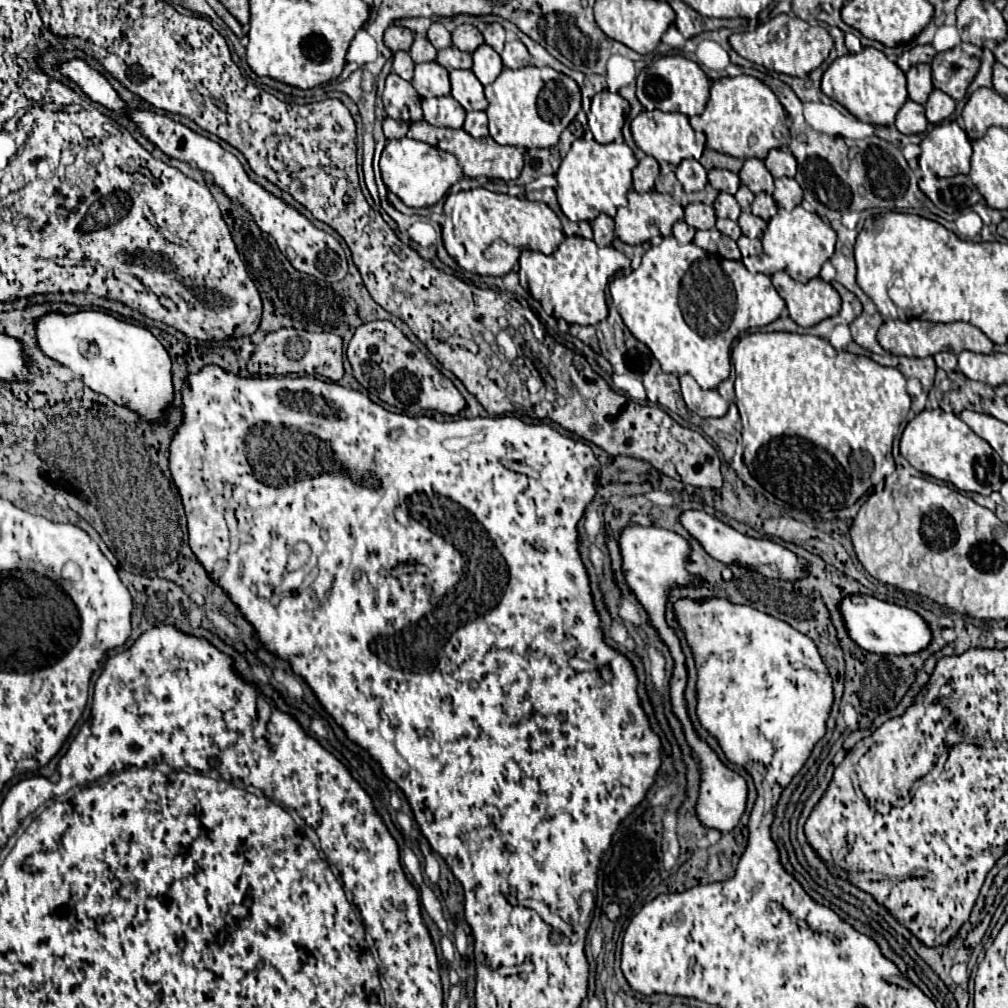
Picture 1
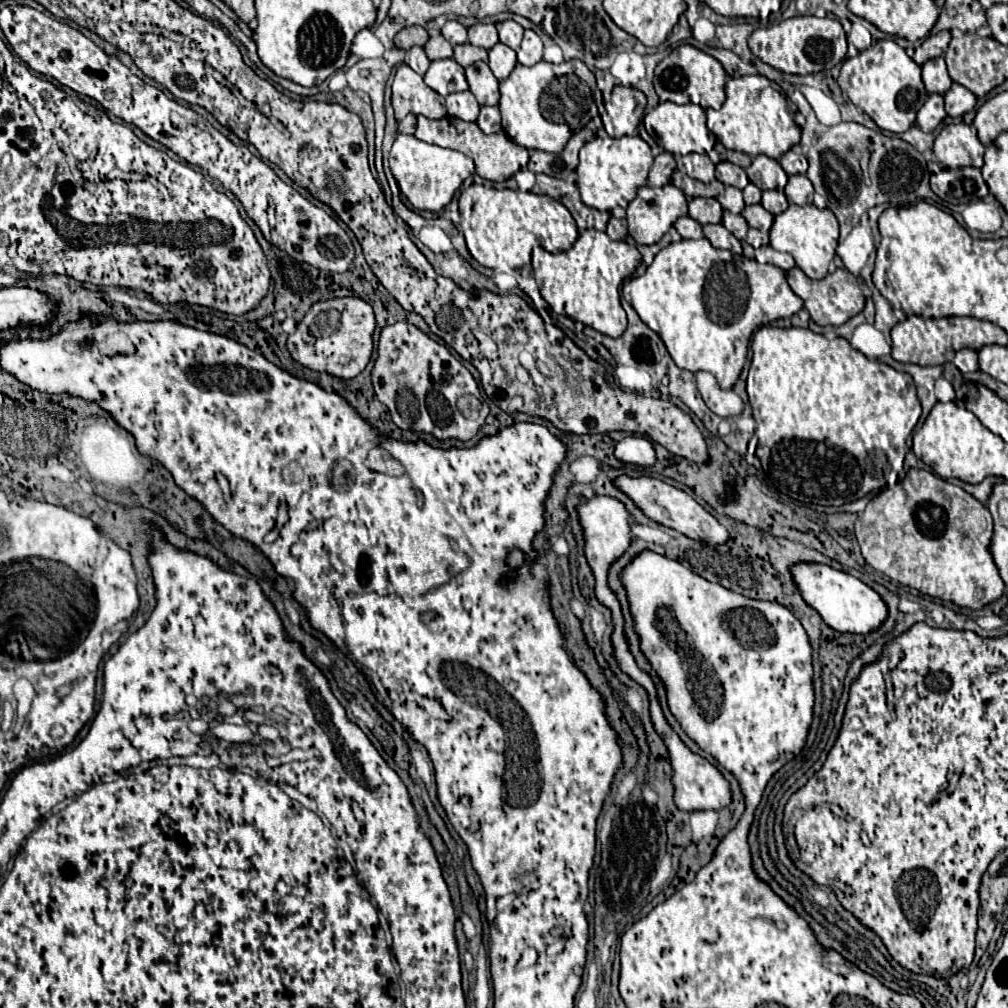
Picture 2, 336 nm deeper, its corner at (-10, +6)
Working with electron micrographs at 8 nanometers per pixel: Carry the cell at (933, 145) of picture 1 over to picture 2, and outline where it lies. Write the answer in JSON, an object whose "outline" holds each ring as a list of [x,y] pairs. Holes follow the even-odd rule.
{"outline":[[[964,122],[948,124],[940,130],[932,148],[940,165],[947,169],[976,166],[982,168],[984,146],[980,142],[975,127]]]}

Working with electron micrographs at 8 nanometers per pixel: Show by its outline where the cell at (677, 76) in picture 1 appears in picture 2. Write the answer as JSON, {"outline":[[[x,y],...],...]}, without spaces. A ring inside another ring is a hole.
{"outline":[[[684,44],[676,50],[672,50],[658,66],[654,74],[654,88],[656,94],[660,96],[662,102],[674,102],[676,104],[686,104],[688,102],[698,104],[704,109],[714,108],[718,110],[724,104],[724,82],[726,82],[726,72],[722,64],[712,58],[710,54]]]}

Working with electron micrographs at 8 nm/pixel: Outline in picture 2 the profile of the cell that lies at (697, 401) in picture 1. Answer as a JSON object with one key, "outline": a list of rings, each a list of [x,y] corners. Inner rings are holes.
{"outline":[[[696,372],[694,376],[696,376],[700,396],[704,398],[706,406],[714,414],[728,418],[728,416],[738,416],[742,412],[744,408],[742,398],[734,390],[722,390],[710,372]]]}

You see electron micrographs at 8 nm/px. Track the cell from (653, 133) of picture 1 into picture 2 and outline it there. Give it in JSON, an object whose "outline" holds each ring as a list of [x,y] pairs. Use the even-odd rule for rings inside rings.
{"outline":[[[660,102],[652,112],[645,115],[643,124],[646,131],[670,154],[708,154],[715,146],[716,137],[706,126],[706,110],[698,104],[672,104]]]}

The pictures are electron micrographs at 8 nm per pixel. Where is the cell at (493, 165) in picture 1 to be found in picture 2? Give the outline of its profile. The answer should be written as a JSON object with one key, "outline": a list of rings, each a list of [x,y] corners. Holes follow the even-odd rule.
{"outline":[[[418,116],[418,126],[416,126],[414,136],[428,144],[458,150],[458,152],[470,156],[476,164],[476,174],[486,180],[492,180],[492,182],[506,182],[510,176],[514,176],[518,170],[522,170],[528,164],[528,150],[514,144],[504,132],[488,136],[488,134],[480,132],[476,122],[464,122],[464,120],[452,118],[452,116],[444,116],[440,120],[430,120],[426,116]]]}

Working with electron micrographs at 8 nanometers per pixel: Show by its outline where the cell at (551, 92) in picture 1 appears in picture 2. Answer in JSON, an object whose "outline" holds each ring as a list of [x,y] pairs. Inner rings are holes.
{"outline":[[[570,60],[564,64],[538,62],[530,68],[518,64],[512,74],[500,82],[500,114],[506,134],[520,146],[528,150],[544,150],[560,154],[570,140],[570,136],[582,128],[582,118],[586,114],[597,116],[598,109],[592,98],[596,86],[594,74],[580,60]]]}

